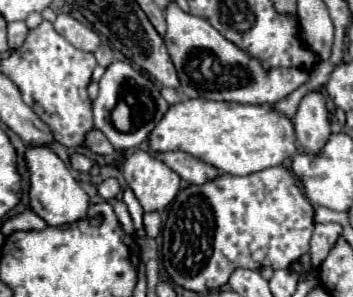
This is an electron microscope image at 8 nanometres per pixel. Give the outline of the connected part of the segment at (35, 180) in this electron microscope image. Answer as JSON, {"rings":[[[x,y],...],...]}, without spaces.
{"rings":[[[26,146],[24,160],[30,172],[30,208],[44,218],[50,226],[62,226],[68,222],[76,222],[80,218],[86,218],[88,210],[88,196],[78,186],[74,176],[70,174],[68,166],[58,158],[58,154],[50,146]]]}

